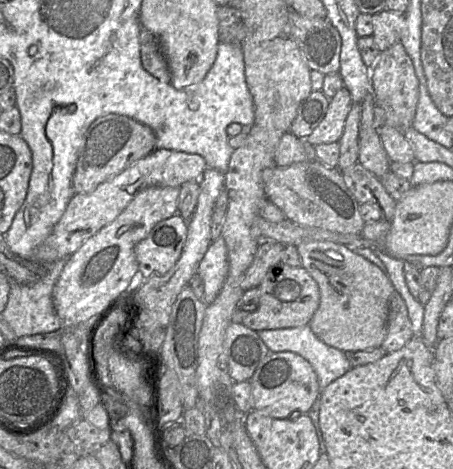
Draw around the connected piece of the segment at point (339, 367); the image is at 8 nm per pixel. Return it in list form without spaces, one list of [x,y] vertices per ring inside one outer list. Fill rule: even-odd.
[[[309,324],[299,327],[292,328],[280,328],[280,329],[270,329],[270,330],[260,330],[257,332],[262,341],[268,347],[270,352],[283,352],[292,351],[303,358],[305,358],[312,365],[315,370],[319,383],[319,391],[308,411],[308,416],[311,418],[313,425],[316,430],[316,434],[319,441],[320,453],[326,453],[326,446],[323,439],[323,435],[319,425],[319,410],[323,390],[334,380],[344,375],[350,368],[352,368],[349,360],[346,357],[345,352],[335,347],[329,346],[319,339],[312,331]]]

